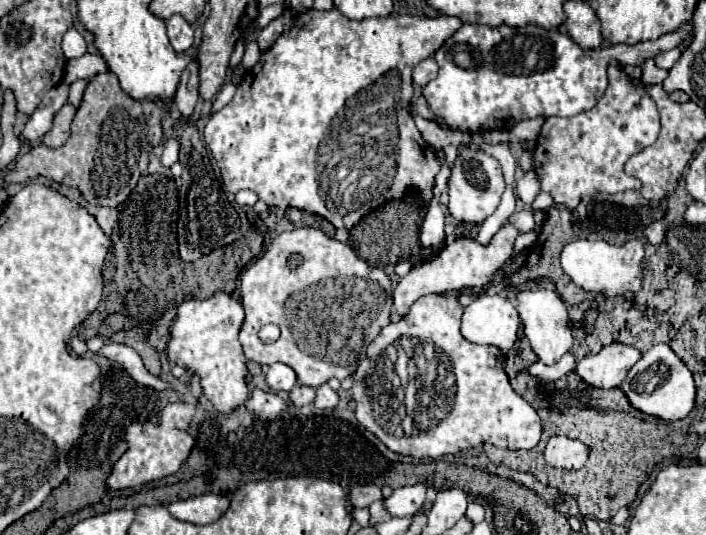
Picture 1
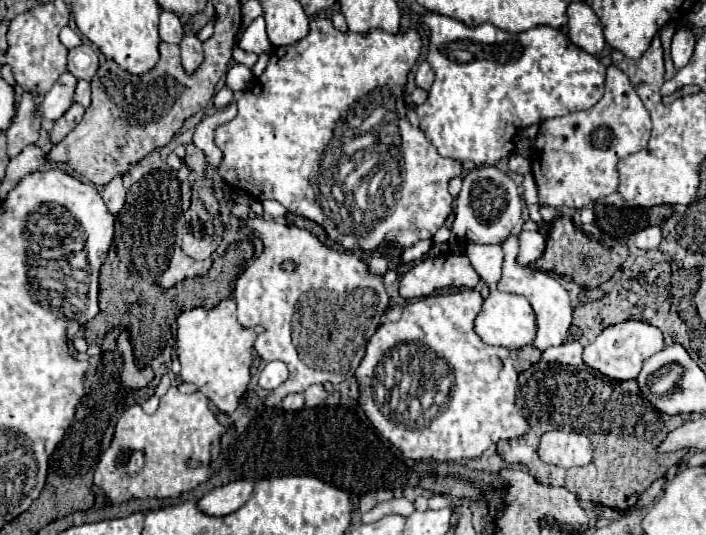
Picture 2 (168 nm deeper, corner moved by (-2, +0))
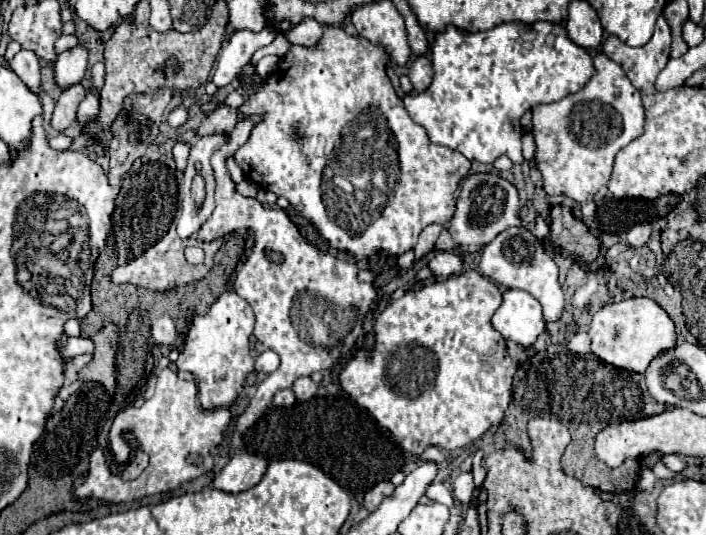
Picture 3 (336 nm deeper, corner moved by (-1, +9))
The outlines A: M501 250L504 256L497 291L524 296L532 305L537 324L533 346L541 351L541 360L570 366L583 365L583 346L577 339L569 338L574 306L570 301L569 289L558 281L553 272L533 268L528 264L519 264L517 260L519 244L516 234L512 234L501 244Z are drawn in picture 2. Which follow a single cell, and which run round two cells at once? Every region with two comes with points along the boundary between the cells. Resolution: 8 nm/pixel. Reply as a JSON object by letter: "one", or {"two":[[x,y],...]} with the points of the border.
{"A":{"two":[[568,338],[560,344],[549,346],[541,352]]}}

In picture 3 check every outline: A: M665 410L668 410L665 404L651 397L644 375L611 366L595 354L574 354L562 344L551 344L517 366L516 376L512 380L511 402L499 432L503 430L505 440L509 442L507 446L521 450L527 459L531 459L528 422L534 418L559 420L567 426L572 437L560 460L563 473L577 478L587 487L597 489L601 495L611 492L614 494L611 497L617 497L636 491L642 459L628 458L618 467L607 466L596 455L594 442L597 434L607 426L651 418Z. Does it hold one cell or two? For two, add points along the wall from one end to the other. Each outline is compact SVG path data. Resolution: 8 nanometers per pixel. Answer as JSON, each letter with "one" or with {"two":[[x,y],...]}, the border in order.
{"A":"one"}

